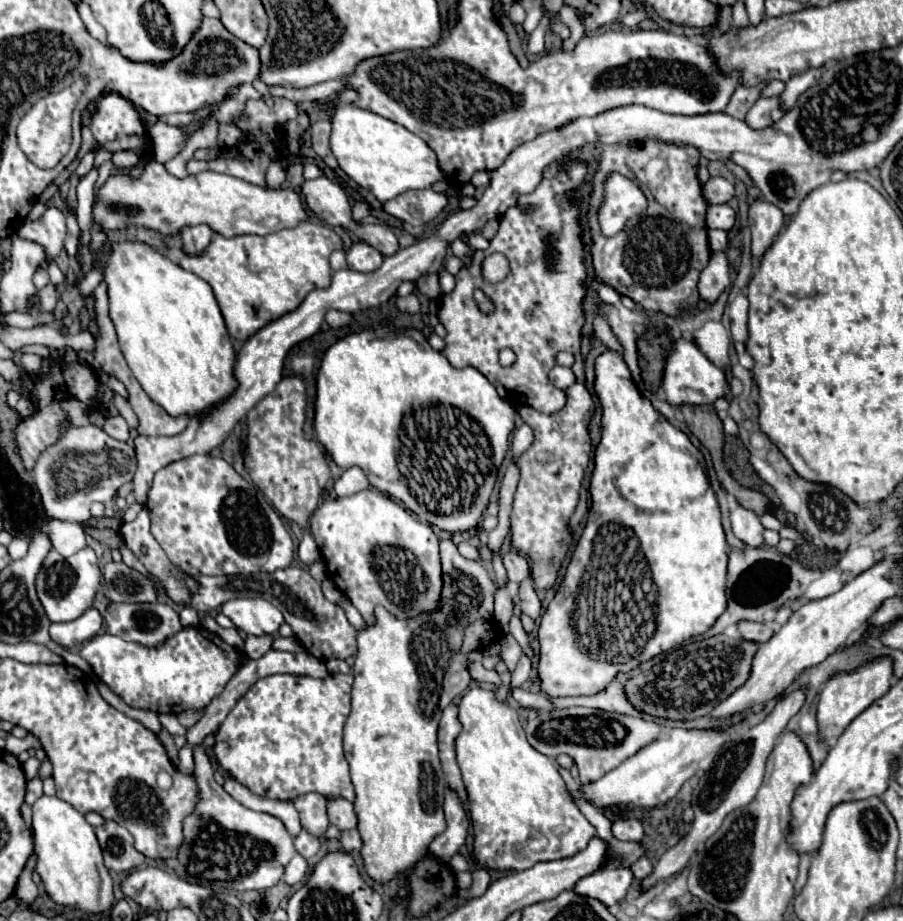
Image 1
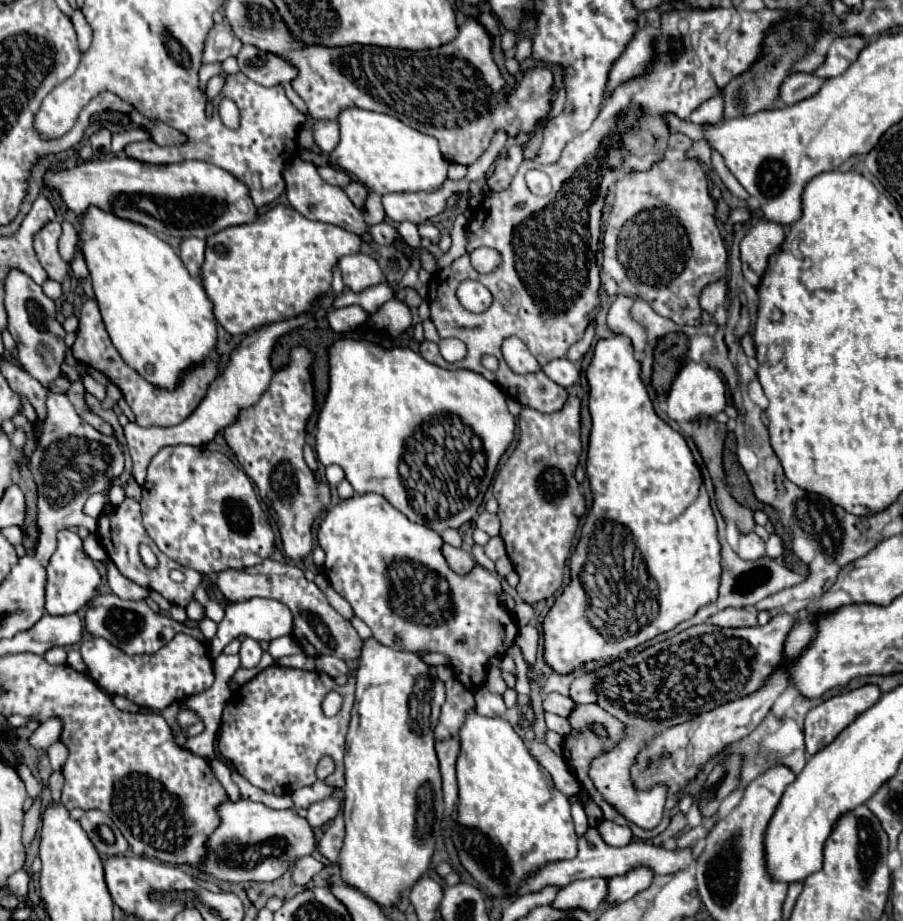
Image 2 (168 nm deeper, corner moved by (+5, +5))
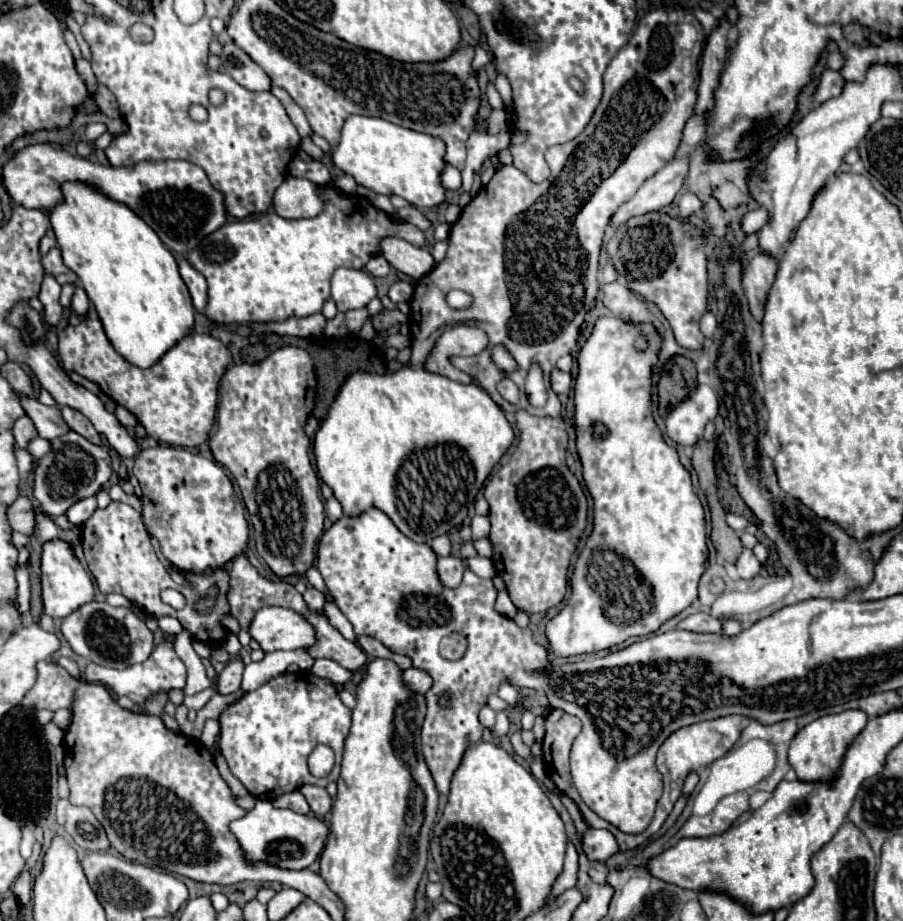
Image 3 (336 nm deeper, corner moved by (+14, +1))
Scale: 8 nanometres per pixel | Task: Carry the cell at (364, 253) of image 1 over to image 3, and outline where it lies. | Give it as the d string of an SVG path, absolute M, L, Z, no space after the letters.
M338 267L332 275L332 299L338 311L362 309L376 297L376 285L364 269Z

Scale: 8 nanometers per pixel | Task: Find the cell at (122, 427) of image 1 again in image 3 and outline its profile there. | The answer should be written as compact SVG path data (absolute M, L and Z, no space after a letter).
M60 407L60 411L62 411L62 417L64 417L64 421L68 423L70 429L74 429L76 433L80 433L82 437L86 437L88 441L92 441L92 443L96 443L96 445L102 443L98 431L92 427L92 423L90 423L80 411L70 409L70 407Z

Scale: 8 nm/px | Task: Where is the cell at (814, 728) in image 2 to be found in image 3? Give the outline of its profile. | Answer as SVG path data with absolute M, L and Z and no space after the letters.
M848 709L836 715L824 715L802 727L788 751L788 759L792 769L796 771L798 779L802 781L830 781L836 775L836 769L842 763L842 755L850 741L864 729L868 715L862 709Z

